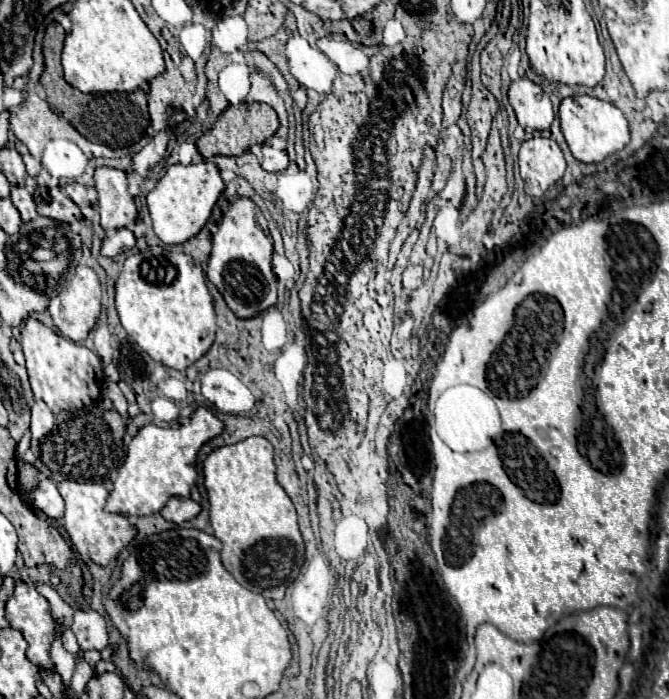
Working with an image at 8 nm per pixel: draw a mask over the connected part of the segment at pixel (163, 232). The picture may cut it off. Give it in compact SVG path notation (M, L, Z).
M205 160L201 164L191 166L171 166L167 174L157 182L157 186L147 194L147 206L151 212L155 234L163 240L163 244L183 244L191 240L207 224L211 210L217 204L223 190L225 182L219 174L219 168L213 162Z

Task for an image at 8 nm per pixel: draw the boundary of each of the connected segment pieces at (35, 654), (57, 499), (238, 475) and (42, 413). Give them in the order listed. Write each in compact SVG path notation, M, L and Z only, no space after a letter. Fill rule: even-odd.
M19 582L15 586L13 596L7 602L7 620L13 628L19 628L19 632L25 636L25 640L29 642L27 648L27 658L41 670L53 670L53 662L49 656L49 648L51 642L55 640L55 632L57 632L57 622L51 616L51 608L45 596L41 596L35 586L29 586L25 582Z
M53 480L39 482L37 490L33 492L33 504L39 510L43 510L49 518L55 518L55 520L59 520L65 512L65 502L63 502L63 498L61 498Z
M251 436L243 442L223 446L213 450L203 464L205 474L205 488L209 494L209 516L213 534L223 542L223 566L235 576L235 580L251 592L261 594L267 600L281 600L289 584L295 582L303 562L305 562L305 544L297 524L297 512L291 498L279 486L275 476L275 462L273 462L273 446L261 438Z
M35 402L35 406L31 408L31 444L37 444L45 434L53 430L53 426L53 412L43 402Z

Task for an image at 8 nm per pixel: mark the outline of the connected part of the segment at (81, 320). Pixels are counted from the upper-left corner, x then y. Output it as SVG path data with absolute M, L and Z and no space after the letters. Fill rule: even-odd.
M77 266L75 276L65 282L63 290L55 298L51 298L49 314L53 318L53 324L59 328L61 336L73 342L83 342L87 334L95 328L101 314L101 284L95 270L87 266Z

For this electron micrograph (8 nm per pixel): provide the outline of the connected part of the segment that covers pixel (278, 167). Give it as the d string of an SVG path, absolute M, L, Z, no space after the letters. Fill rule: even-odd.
M263 144L261 146L261 152L263 152L263 164L261 168L267 170L267 172L283 172L287 166L289 166L289 158L285 152L279 152L275 148L271 148L269 144Z

